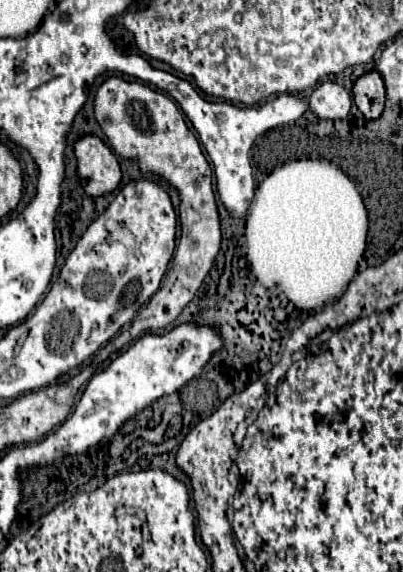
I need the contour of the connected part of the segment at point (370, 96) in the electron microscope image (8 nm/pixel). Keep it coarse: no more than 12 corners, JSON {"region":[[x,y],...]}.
{"region":[[377,70],[353,84],[353,102],[375,120],[385,106],[385,82]]}

